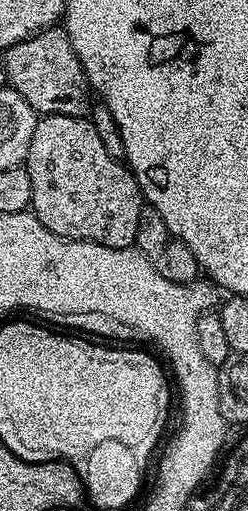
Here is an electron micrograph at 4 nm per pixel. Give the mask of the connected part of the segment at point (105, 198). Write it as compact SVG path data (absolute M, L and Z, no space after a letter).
M46 114L38 117L37 127L31 136L29 151L23 169L31 176L32 213L59 238L75 242L94 242L107 248L130 249L137 241L139 216L143 209L141 189L137 177L124 161L112 158L99 140L88 117Z

